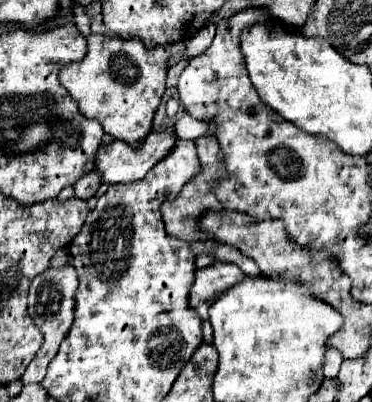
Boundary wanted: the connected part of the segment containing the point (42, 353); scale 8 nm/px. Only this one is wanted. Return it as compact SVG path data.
M66 263L58 269L50 267L44 273L34 277L34 281L30 285L30 295L28 295L28 313L34 319L34 323L38 325L38 329L44 333L44 345L40 347L40 351L36 353L36 357L32 359L32 363L28 365L28 369L24 371L24 375L20 379L24 385L40 383L44 379L48 363L56 355L56 351L58 351L60 343L64 341L64 337L68 335L68 331L72 327L72 319L74 319L74 305L76 305L74 293L76 293L76 287L78 287L78 275L76 275L76 269L70 263Z

